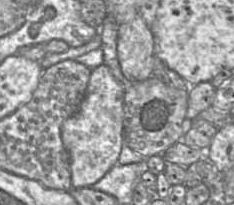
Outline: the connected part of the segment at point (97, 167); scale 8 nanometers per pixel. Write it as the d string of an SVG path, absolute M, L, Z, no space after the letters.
M101 64L91 71L85 97L77 112L62 125L61 138L67 151L72 188L92 187L114 165L124 144L124 89L110 69Z

